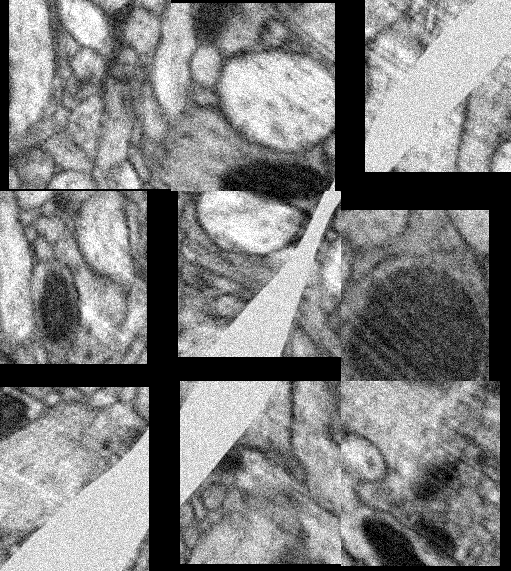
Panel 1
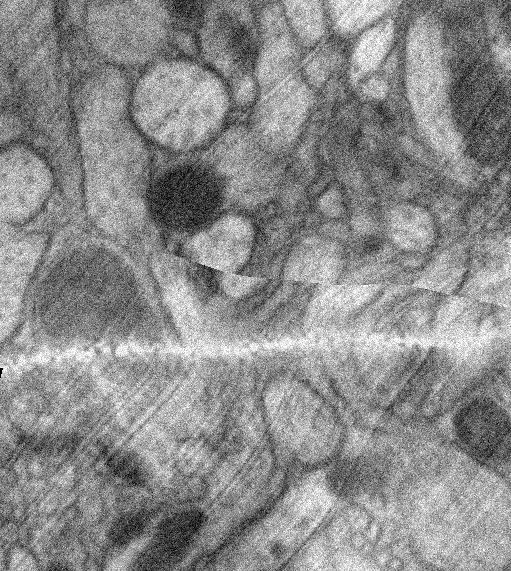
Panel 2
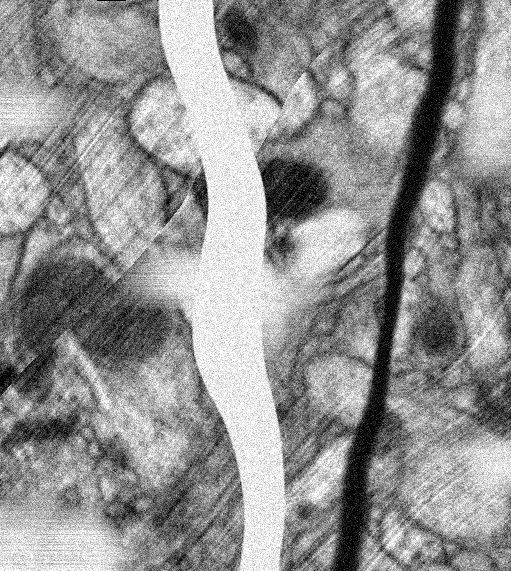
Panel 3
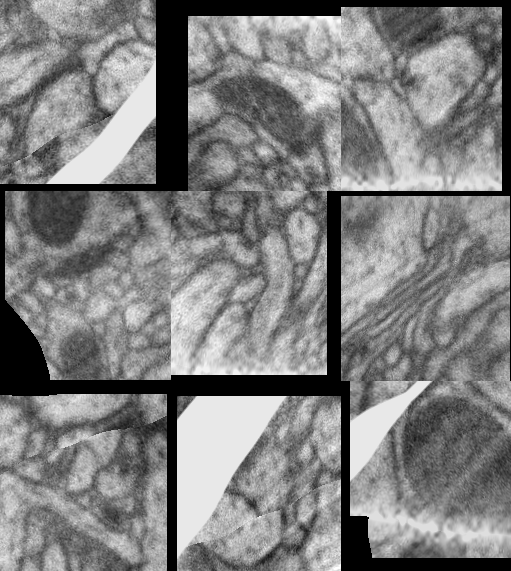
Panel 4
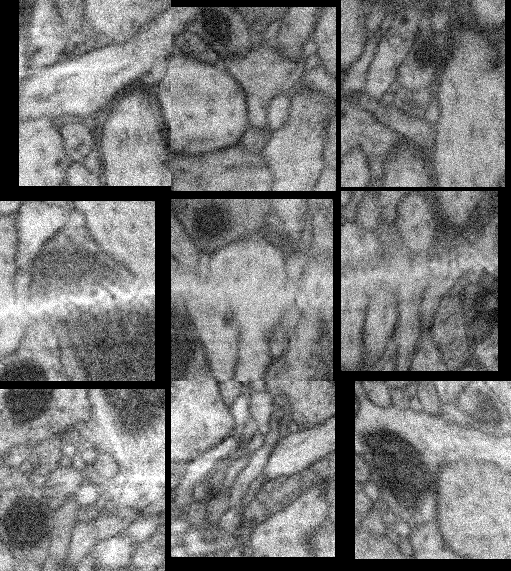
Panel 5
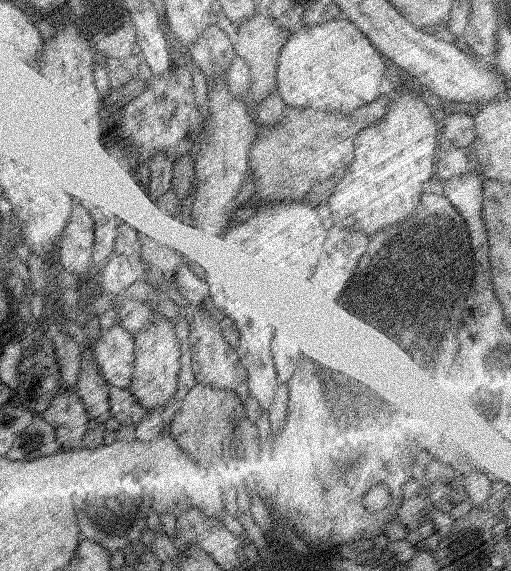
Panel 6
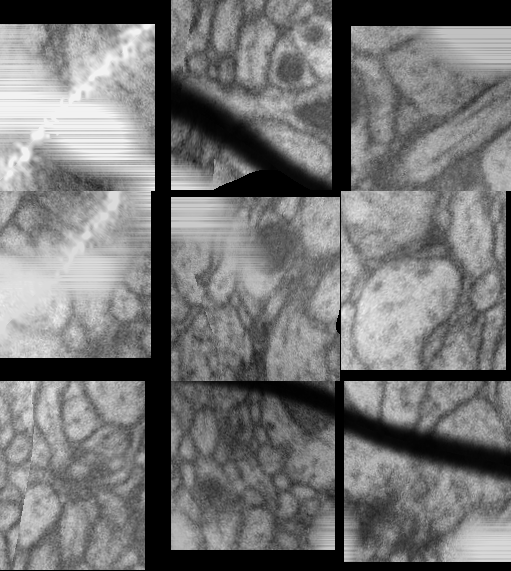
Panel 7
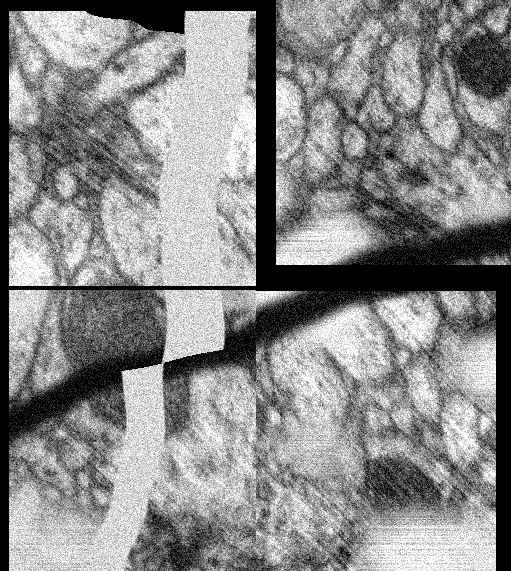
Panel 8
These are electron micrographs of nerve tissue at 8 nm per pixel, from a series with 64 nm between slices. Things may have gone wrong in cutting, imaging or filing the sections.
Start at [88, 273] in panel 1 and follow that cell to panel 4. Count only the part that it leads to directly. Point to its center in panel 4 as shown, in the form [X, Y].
[232, 322]

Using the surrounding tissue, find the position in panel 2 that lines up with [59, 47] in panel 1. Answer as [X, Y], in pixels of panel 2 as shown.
[398, 70]

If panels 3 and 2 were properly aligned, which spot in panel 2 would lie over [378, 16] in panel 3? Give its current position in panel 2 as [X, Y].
[281, 30]

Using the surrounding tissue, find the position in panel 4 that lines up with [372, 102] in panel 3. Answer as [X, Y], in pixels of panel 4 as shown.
[328, 521]

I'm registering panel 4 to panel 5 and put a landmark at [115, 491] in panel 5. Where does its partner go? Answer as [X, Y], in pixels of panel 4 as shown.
[165, 310]

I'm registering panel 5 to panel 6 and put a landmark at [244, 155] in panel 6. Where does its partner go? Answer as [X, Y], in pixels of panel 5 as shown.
[272, 180]

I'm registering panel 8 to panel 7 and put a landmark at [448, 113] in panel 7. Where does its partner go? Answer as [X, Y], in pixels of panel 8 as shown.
[89, 67]

